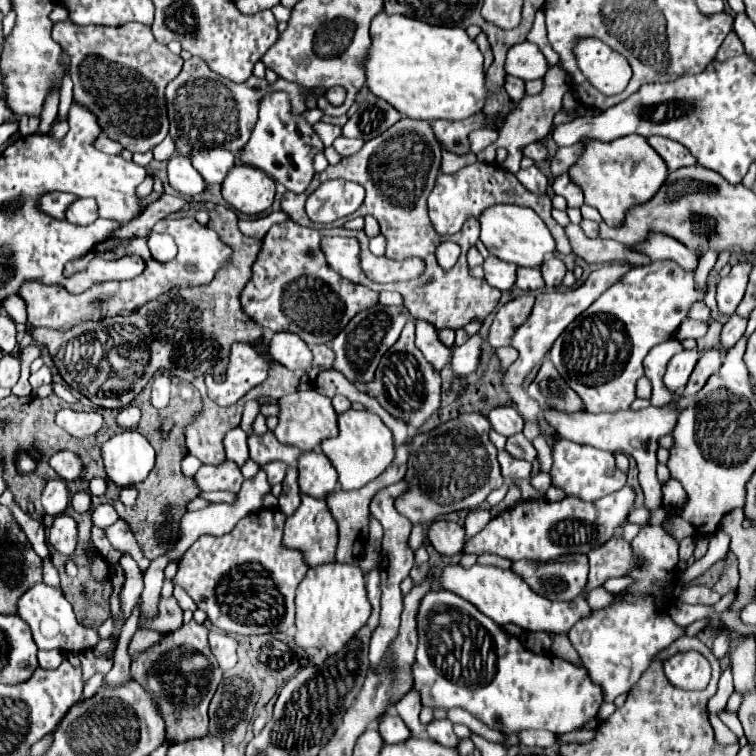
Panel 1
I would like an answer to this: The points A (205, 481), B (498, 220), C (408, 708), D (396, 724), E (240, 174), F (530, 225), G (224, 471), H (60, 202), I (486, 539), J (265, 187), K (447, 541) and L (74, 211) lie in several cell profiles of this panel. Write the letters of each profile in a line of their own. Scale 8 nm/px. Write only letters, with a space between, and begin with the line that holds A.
A G
B F
C
D
E J
H
I
K
L

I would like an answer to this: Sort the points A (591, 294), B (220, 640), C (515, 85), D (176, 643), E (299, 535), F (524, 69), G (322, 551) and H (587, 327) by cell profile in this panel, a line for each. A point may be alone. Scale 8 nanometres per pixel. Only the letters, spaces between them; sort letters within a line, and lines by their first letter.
A
B
C
D
E G
F
H

